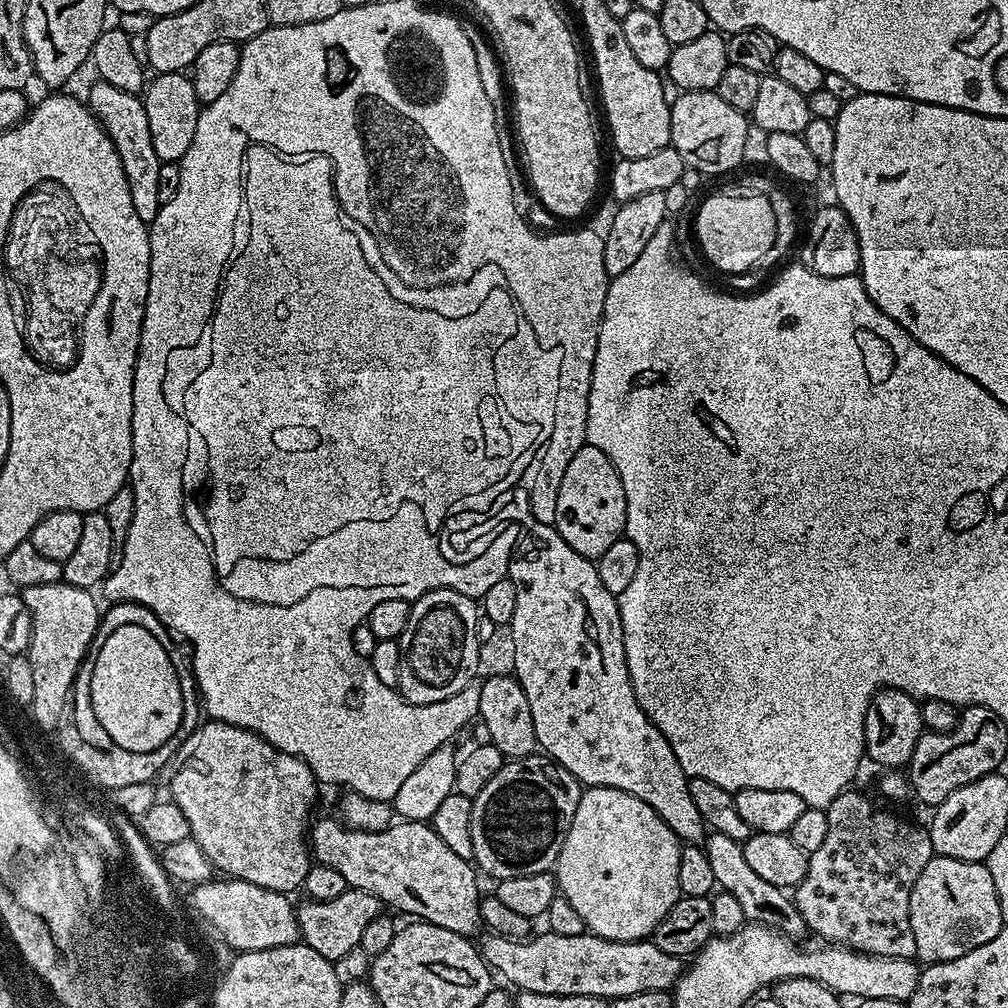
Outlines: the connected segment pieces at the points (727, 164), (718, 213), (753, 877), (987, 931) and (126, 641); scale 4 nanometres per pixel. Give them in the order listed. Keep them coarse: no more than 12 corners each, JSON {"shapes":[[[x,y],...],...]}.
{"shapes":[[[716,91],[671,101],[671,147],[708,176],[744,160],[750,120]],[[763,194],[712,196],[694,217],[698,248],[720,272],[771,253]],[[709,831],[717,885],[745,921],[789,938],[808,932],[795,899],[747,864],[741,841]],[[933,855],[910,894],[925,965],[1005,926],[987,863]],[[123,629],[91,663],[122,750],[176,728],[182,678],[152,634]]]}

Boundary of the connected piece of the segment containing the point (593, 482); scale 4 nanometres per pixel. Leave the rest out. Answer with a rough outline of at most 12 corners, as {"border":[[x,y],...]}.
{"border":[[590,443],[570,458],[554,527],[596,561],[622,539],[628,495]]}

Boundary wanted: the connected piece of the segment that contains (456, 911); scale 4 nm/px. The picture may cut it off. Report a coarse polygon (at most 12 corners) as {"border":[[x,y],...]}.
{"border":[[428,822],[310,828],[315,863],[459,936],[481,931],[478,872]]}

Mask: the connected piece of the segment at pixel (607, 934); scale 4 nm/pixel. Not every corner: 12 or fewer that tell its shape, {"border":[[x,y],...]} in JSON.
{"border":[[585,787],[554,865],[591,935],[647,940],[682,895],[646,802]]}

